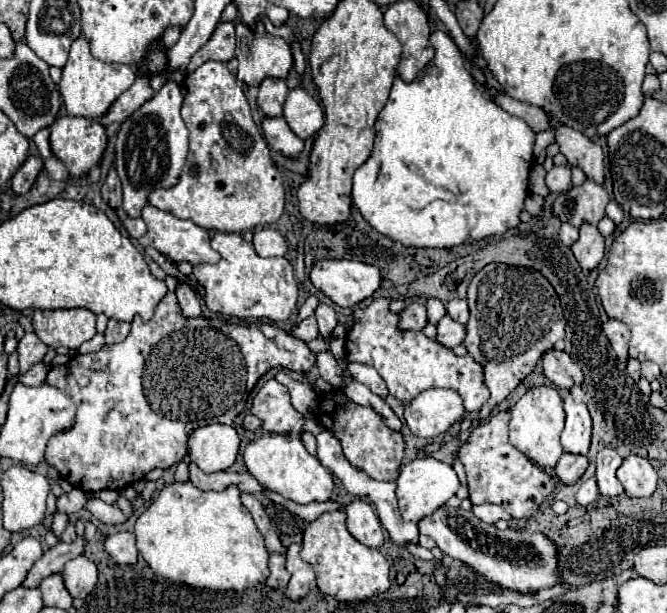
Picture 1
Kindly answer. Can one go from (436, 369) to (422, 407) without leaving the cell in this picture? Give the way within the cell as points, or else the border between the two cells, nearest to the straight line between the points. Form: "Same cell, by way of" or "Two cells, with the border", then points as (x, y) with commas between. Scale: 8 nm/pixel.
Two cells, with the border (405, 404), (416, 400), (425, 390), (446, 388), (455, 390), (457, 394), (461, 395), (466, 411)

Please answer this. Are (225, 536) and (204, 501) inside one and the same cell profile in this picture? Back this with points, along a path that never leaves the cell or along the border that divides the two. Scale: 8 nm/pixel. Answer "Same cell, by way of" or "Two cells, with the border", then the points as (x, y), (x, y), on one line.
Same cell, by way of (207, 520)

